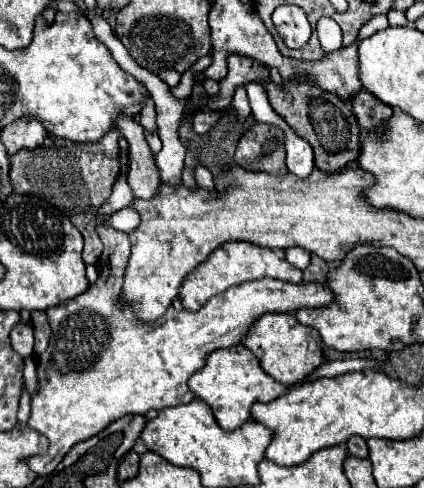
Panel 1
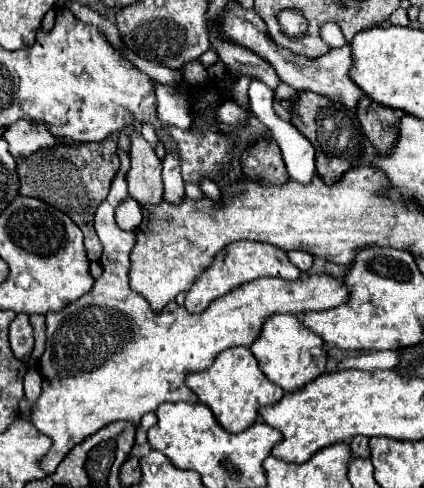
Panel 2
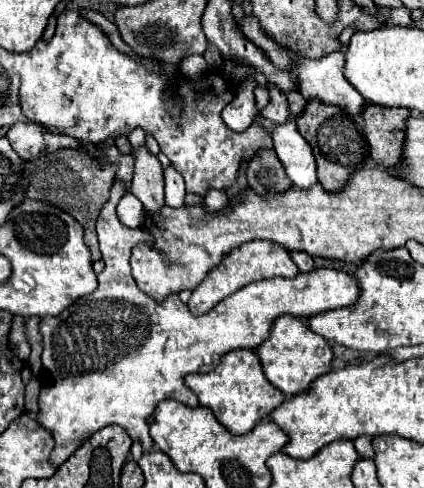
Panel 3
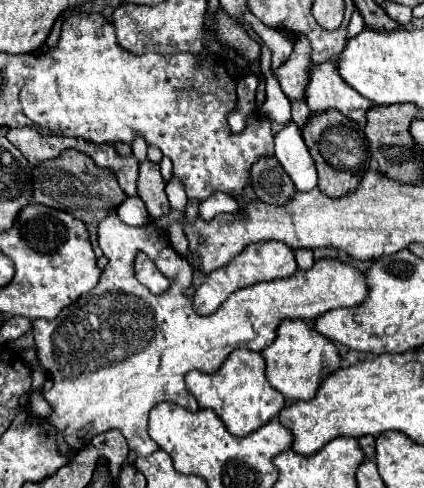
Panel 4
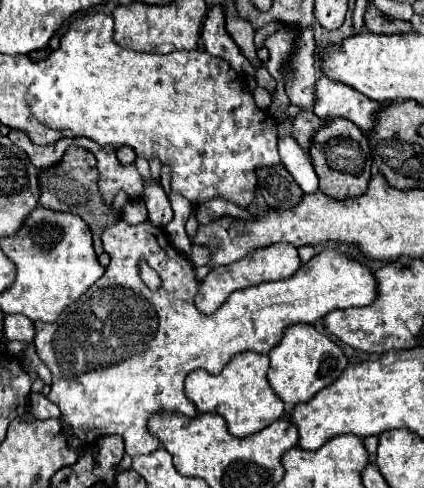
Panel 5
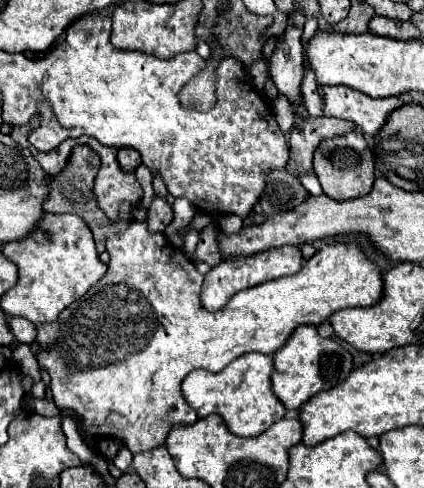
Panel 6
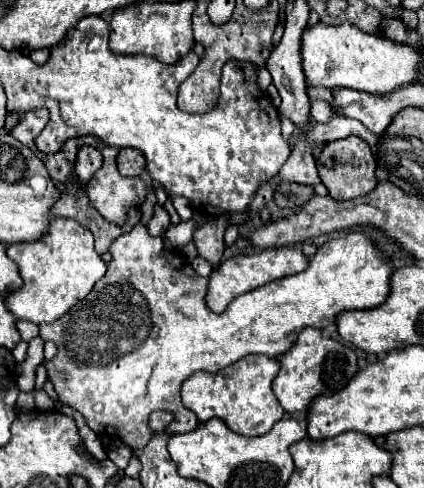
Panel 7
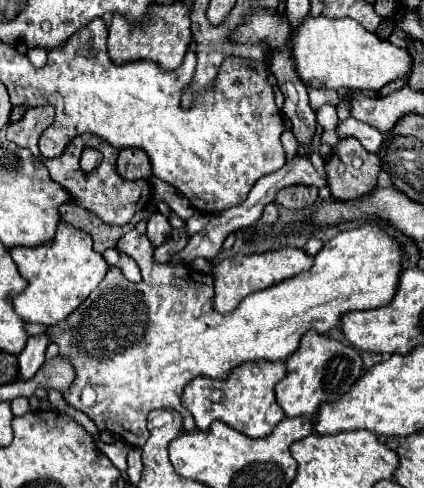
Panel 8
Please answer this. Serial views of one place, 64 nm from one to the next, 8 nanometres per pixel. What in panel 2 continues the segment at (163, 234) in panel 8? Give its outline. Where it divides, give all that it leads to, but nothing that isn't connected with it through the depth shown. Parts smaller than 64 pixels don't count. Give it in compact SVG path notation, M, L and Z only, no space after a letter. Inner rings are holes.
M124 126L122 130L128 134L132 148L130 148L130 172L126 174L128 192L138 204L158 204L162 200L162 164L156 156L154 148L136 132L134 126Z

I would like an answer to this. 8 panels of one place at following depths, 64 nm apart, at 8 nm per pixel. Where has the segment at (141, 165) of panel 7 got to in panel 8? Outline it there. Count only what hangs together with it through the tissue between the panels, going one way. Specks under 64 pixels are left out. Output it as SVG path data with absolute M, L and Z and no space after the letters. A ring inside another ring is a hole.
M138 148L120 150L116 168L118 168L118 174L122 178L128 178L128 180L150 178L152 176L152 166L150 166L148 156L146 156L146 152L142 152Z

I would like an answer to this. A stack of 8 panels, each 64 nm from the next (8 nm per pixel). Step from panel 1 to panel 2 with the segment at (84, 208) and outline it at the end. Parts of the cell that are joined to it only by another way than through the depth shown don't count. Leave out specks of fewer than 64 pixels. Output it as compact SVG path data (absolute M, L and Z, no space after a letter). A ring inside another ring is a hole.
M108 136L100 142L58 142L50 148L42 148L28 158L18 162L18 180L20 180L20 194L40 198L54 208L60 208L68 214L74 224L84 232L84 246L86 256L90 262L96 262L102 256L102 244L94 232L94 212L102 200L106 200L112 178L118 172L118 156L116 156L116 140Z

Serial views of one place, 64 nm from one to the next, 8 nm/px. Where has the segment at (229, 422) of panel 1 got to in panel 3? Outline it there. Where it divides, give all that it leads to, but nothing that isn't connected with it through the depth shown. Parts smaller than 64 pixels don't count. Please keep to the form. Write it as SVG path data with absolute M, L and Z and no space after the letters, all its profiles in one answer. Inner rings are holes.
M232 350L222 356L220 364L206 374L188 374L186 386L198 396L200 404L210 408L218 422L232 434L250 432L262 418L266 418L276 406L282 404L284 394L274 388L262 372L260 360L254 350Z

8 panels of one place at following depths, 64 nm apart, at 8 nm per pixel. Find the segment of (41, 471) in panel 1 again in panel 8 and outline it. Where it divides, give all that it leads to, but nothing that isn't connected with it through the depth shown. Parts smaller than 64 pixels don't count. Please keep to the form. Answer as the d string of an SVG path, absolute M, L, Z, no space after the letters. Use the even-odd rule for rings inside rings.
M364 224L360 228L340 232L328 240L314 256L314 266L308 272L282 280L272 288L254 292L252 296L246 296L232 312L218 314L212 310L214 286L210 274L200 274L184 264L156 262L156 246L146 234L138 234L136 230L124 234L118 240L116 250L132 256L142 272L142 282L134 284L118 266L110 268L100 286L64 322L48 326L46 334L60 346L60 356L68 356L68 360L72 360L72 368L76 368L72 388L62 392L64 400L76 410L84 412L100 432L112 432L120 438L126 438L128 432L128 444L134 448L142 448L146 444L150 436L146 418L148 412L156 408L172 408L180 412L184 418L184 432L192 432L196 428L194 416L180 404L182 388L188 384L188 380L196 376L224 378L234 366L248 360L286 360L298 348L302 334L308 330L324 334L336 328L342 314L350 310L386 306L398 288L398 276L402 272L402 252L398 242L376 224Z

